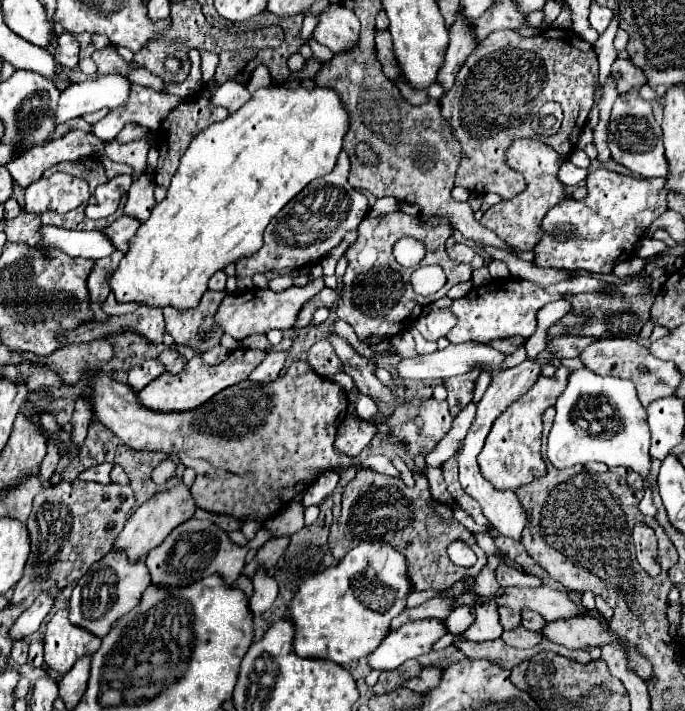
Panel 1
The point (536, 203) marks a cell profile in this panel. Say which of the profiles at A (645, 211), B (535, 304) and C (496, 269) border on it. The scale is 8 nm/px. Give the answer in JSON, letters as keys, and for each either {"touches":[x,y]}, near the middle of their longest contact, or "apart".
{"A":{"touches":[544,216]},"B":"apart","C":"apart"}

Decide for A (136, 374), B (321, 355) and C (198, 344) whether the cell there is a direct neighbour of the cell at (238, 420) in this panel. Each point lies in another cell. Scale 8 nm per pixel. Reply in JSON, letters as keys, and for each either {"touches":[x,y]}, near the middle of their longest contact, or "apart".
{"A":{"touches":[131,388]},"B":{"touches":[316,371]},"C":"apart"}

